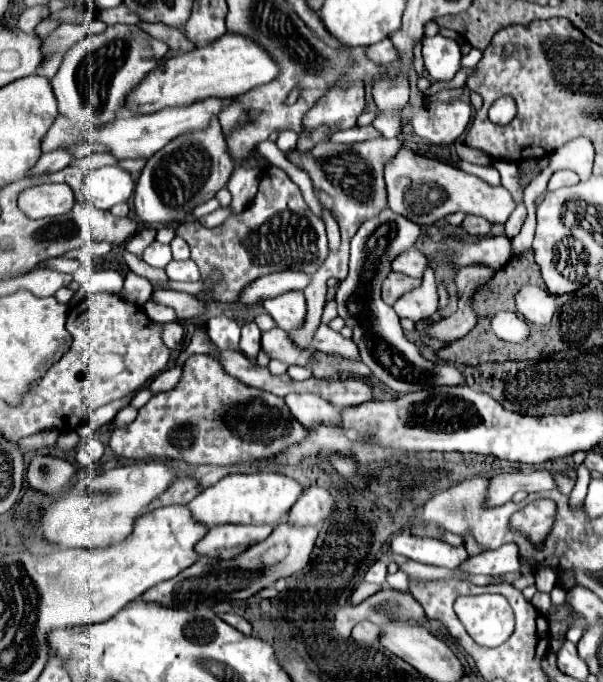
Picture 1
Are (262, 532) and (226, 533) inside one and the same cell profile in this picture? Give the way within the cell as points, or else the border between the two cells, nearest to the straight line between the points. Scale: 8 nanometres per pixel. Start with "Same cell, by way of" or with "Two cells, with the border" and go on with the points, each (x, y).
Same cell, by way of (244, 530)

